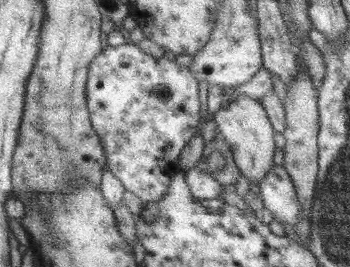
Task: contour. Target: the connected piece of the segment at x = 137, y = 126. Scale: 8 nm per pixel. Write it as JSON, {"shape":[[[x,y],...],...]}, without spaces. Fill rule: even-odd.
{"shape":[[[134,42],[109,45],[91,64],[88,98],[94,127],[108,152],[111,172],[124,182],[128,191],[138,194],[147,204],[162,200],[170,192],[176,174],[183,171],[179,164],[184,150],[202,133],[206,122],[205,86],[191,66],[165,57],[156,58]]]}

